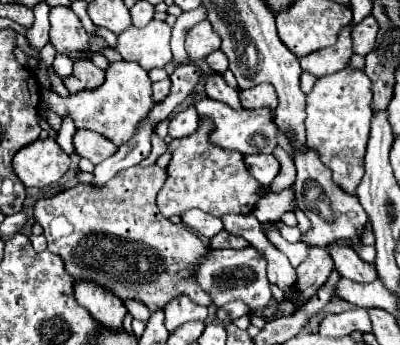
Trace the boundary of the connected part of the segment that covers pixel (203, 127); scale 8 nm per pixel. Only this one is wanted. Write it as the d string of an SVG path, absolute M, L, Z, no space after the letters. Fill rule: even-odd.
M201 121L199 131L185 139L173 139L169 143L171 161L167 167L167 181L157 195L157 207L165 217L183 215L189 209L201 209L209 215L223 217L229 213L251 213L257 199L261 197L261 187L245 171L243 155L237 151L217 149L209 143L209 121Z

